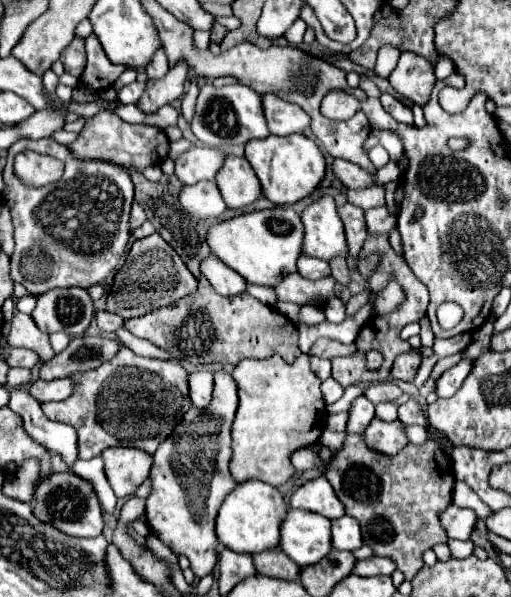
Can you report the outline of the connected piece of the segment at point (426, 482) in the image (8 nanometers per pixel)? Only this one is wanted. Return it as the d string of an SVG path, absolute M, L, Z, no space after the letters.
M347 434L347 440L341 452L335 456L333 464L325 470L327 480L335 488L337 498L345 506L345 512L359 520L363 544L373 550L375 556L391 558L397 568L405 574L405 580L413 580L413 576L423 566L423 552L433 548L439 542L447 542L447 532L441 528L437 514L451 504L451 490L453 490L453 468L445 458L439 444L429 438L423 446L407 444L397 456L383 456L365 446L363 434Z

